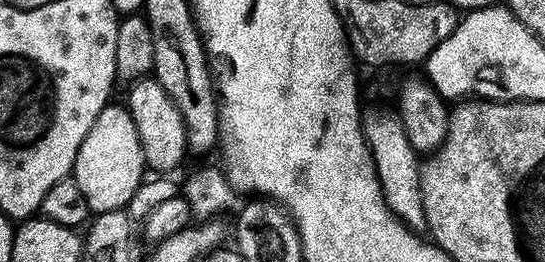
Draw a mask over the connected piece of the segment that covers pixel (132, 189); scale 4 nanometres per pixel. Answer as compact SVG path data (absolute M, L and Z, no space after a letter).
M111 102L104 110L100 110L74 163L74 181L76 186L80 186L84 202L88 202L90 211L94 214L125 209L126 203L137 194L138 187L142 184L142 175L147 175L148 172L140 146L140 134L136 134L136 122L132 122L130 109L118 104Z

